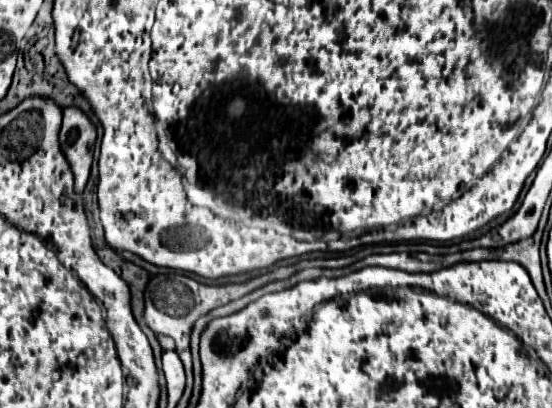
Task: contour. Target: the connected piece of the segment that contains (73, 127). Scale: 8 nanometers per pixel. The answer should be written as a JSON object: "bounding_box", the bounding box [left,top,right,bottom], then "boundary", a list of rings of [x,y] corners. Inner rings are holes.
{"bounding_box":[61,106,97,194],"boundary":[[[77,106],[63,108],[63,126],[61,126],[61,150],[65,152],[73,176],[75,176],[75,188],[79,194],[83,192],[91,162],[93,162],[93,146],[95,146],[97,130],[93,122],[87,118],[87,114]]]}

